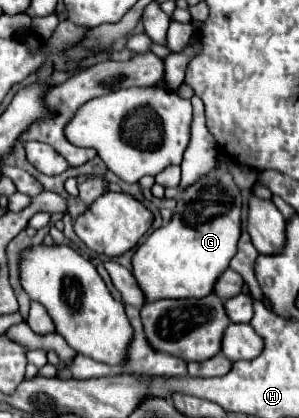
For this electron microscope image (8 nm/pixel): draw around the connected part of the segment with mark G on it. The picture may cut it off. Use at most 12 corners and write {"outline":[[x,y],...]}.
{"outline":[[216,168],[132,256],[146,302],[202,298],[240,238],[242,198]]}

